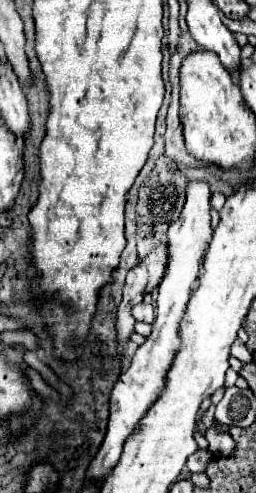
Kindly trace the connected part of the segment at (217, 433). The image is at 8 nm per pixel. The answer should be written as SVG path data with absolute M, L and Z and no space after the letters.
M213 422L211 428L207 428L205 438L209 440L209 450L213 454L227 454L233 448L233 438L229 436L229 432L223 432L217 428L217 422Z

